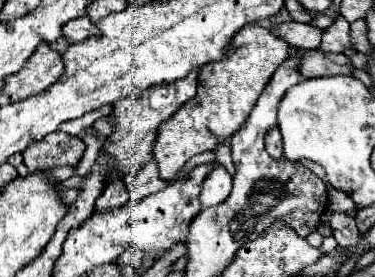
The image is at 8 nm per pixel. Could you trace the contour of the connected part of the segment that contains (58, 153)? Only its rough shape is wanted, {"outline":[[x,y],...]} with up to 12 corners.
{"outline":[[55,131],[23,153],[29,173],[75,166],[81,139]]}

